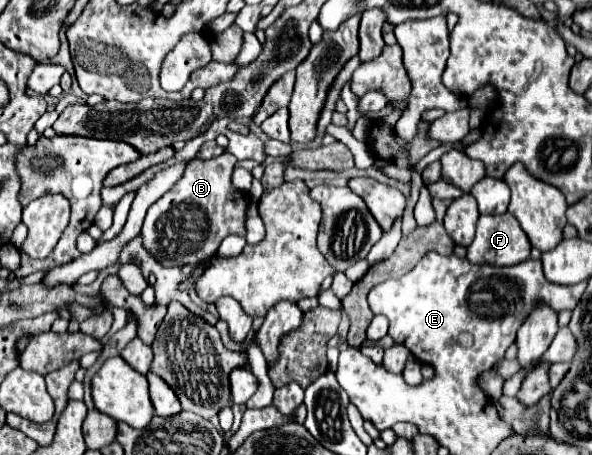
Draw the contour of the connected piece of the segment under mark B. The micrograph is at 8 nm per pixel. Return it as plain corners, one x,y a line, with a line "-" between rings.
227,151
207,161
193,159
187,165
181,181
175,183
173,191
167,191
159,201
149,207
141,233
143,247
159,265
197,265
209,259
219,249
225,235
245,235
243,219
249,195
231,187
231,173
235,161
237,159

